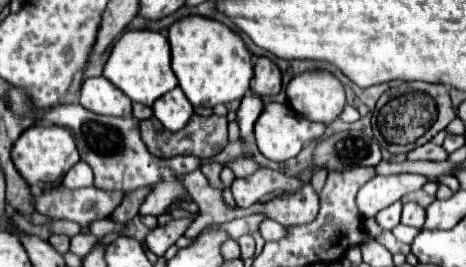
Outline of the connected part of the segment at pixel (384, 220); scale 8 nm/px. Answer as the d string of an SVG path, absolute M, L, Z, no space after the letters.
M394 202L390 208L384 208L376 214L376 222L380 224L382 230L392 230L400 222L400 212L402 212L402 202Z

